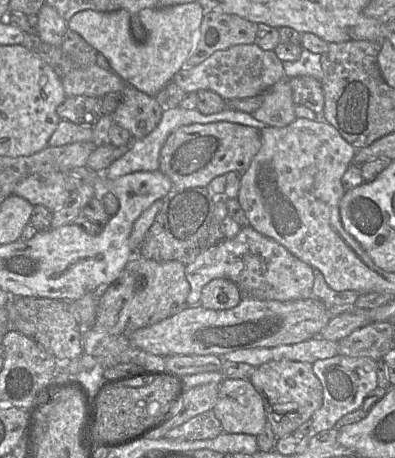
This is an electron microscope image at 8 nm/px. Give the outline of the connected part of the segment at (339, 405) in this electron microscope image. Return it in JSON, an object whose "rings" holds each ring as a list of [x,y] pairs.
{"rings":[[[337,354],[330,358],[316,360],[312,366],[323,388],[322,405],[310,418],[313,433],[335,427],[341,417],[360,408],[366,395],[378,387],[377,361],[370,357]]]}

